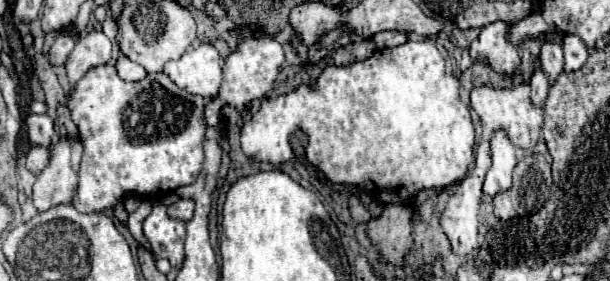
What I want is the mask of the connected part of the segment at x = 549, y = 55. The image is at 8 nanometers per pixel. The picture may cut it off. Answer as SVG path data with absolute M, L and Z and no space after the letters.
M546 41L542 45L542 51L540 51L540 67L548 75L548 83L552 85L558 79L558 75L562 73L562 67L564 67L564 55L560 43Z

